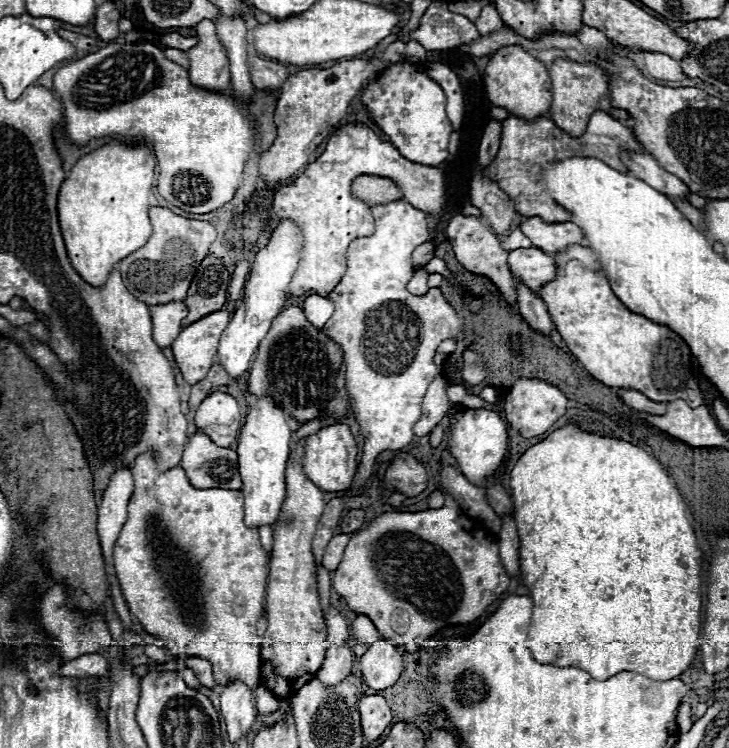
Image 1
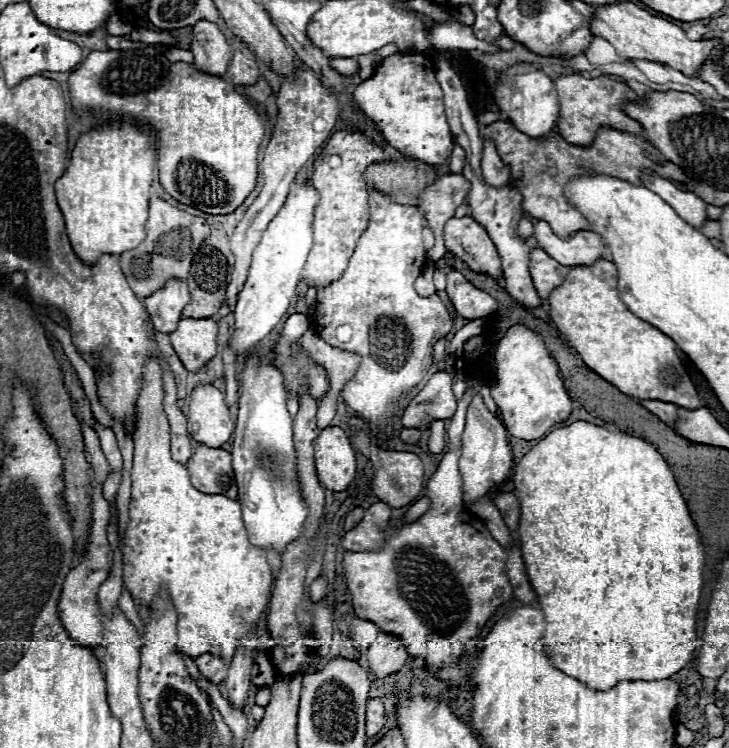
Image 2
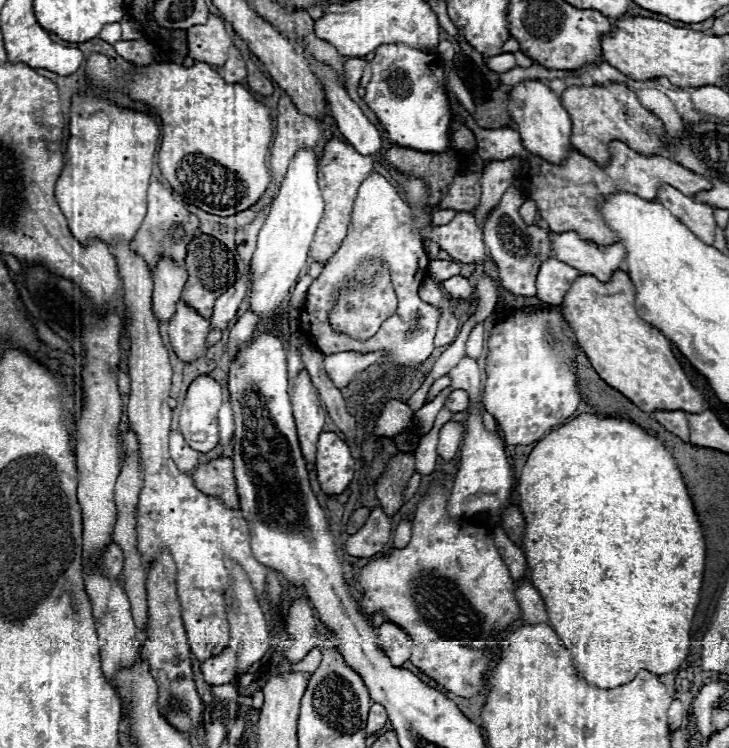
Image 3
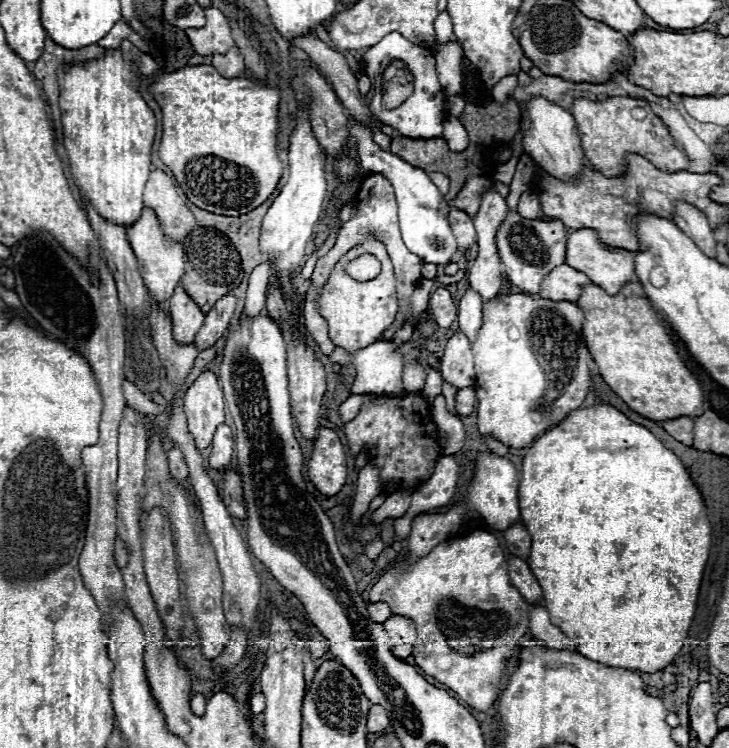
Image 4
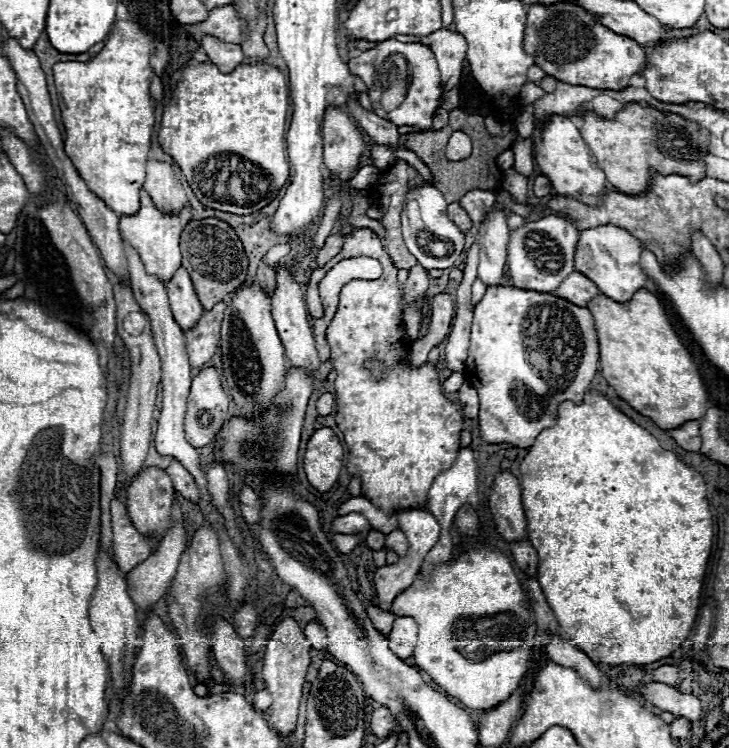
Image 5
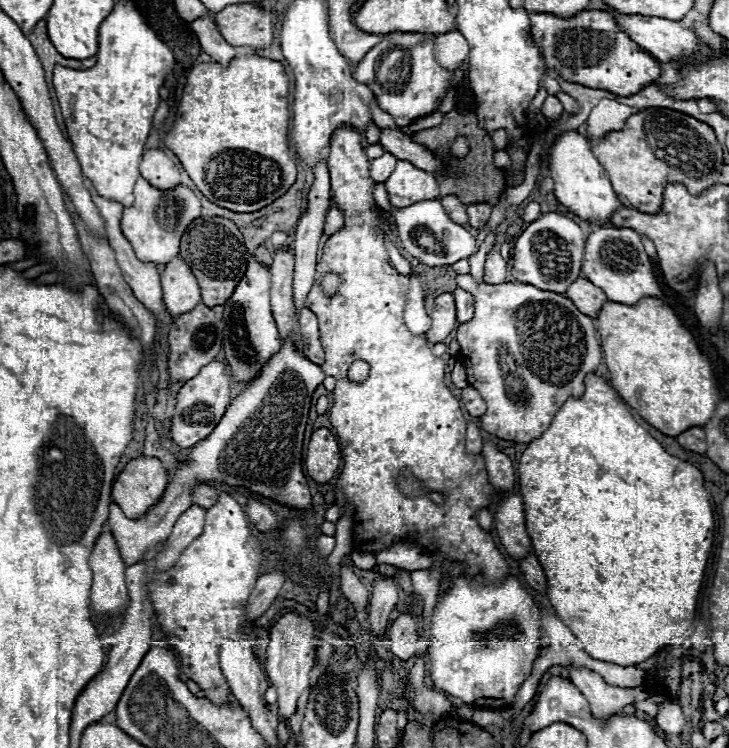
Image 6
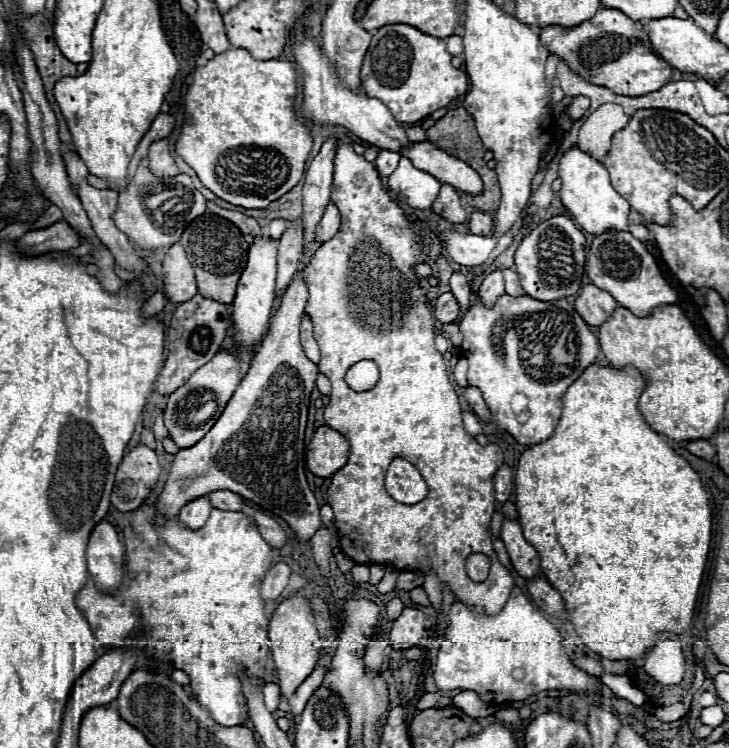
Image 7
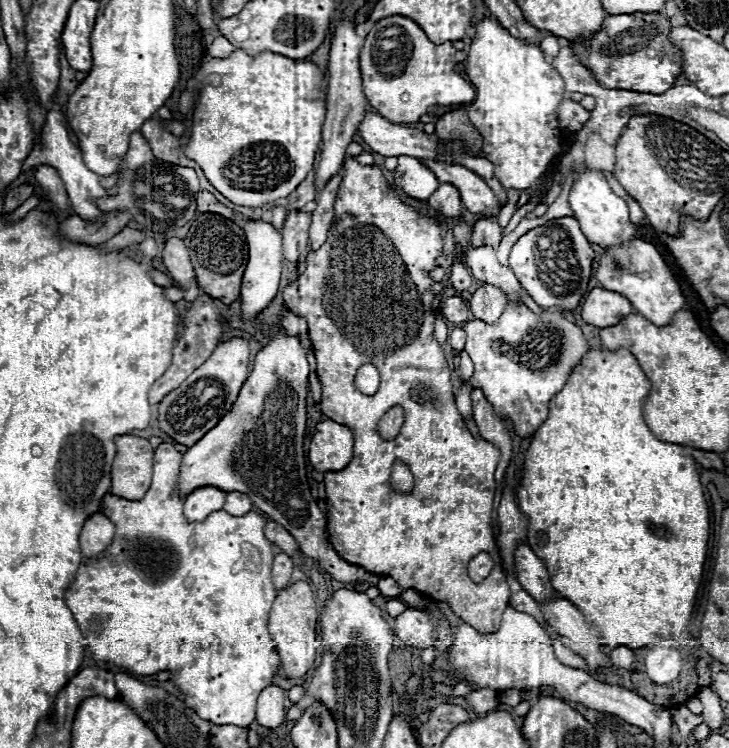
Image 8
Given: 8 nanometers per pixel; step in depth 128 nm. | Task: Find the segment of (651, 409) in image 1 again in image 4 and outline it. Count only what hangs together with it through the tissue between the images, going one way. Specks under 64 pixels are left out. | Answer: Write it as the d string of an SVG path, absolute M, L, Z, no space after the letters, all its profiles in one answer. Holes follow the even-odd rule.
M680 416L680 418L670 418L670 420L664 420L664 422L658 422L670 436L674 436L678 442L684 442L684 444L692 444L692 426L694 426L694 420L690 416Z

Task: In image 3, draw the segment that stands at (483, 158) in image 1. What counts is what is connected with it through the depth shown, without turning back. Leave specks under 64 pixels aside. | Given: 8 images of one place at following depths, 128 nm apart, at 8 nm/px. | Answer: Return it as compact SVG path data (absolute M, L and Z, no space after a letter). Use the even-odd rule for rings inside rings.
M516 158L486 162L482 178L480 178L480 182L482 182L482 198L480 198L480 206L474 212L478 226L482 226L486 214L494 206L498 206L502 194L510 188L518 168L520 168L520 162Z

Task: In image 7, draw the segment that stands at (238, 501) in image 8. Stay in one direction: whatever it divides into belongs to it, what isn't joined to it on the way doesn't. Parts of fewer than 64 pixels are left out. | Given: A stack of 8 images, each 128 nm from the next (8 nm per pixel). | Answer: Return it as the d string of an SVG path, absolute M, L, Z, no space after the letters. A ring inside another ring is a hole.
M216 490L216 492L210 492L208 494L208 500L214 508L220 508L220 510L232 510L232 512L238 512L242 510L242 496L234 494L234 492L228 492L228 490Z

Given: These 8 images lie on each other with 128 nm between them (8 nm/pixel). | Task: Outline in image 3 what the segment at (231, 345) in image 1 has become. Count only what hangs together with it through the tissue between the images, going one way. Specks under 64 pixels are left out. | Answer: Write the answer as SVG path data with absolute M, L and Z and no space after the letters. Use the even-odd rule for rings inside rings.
M300 150L290 162L286 180L272 202L272 210L258 234L258 246L252 256L252 290L248 294L248 310L260 318L258 326L268 322L288 296L288 290L298 284L302 266L308 260L308 248L316 226L322 218L324 202L318 188L318 162L312 150Z

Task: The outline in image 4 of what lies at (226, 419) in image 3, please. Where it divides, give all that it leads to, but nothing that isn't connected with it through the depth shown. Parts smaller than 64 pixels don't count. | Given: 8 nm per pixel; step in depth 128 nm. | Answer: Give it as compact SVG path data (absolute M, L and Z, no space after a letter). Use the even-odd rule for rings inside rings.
M220 424L216 434L214 434L214 440L212 440L212 454L208 458L210 460L210 468L224 470L230 464L232 448L234 448L234 442L232 442L230 426L228 424Z

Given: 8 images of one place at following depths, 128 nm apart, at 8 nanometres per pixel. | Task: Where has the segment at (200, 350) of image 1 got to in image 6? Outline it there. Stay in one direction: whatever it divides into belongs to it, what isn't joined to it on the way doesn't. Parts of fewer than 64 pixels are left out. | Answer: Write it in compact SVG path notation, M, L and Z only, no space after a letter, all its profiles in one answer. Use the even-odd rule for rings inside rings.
M174 258L166 264L162 272L162 290L166 308L176 318L192 312L192 308L200 304L198 282L182 258Z

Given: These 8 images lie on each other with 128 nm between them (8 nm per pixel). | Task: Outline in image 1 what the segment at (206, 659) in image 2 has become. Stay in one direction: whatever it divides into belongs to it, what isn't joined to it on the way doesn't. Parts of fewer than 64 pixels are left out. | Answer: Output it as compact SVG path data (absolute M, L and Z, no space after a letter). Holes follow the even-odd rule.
M192 656L192 658L184 658L184 664L194 670L196 678L200 680L202 686L206 686L206 688L214 688L214 686L216 686L216 680L214 680L214 676L212 676L212 666L208 664L208 660Z

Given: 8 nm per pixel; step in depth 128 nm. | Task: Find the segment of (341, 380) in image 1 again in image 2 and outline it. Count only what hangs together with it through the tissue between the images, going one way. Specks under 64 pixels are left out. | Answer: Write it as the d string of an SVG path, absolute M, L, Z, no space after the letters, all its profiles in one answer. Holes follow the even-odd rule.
M292 314L286 320L286 324L284 324L284 328L282 328L282 332L280 332L274 348L272 348L272 352L274 352L272 364L282 372L282 376L284 376L284 388L286 388L288 394L296 394L296 398L300 400L304 396L304 392L308 392L316 402L320 402L326 396L326 392L330 390L330 376L328 376L326 368L320 366L320 364L316 364L308 356L308 352L304 348L300 348L298 352L292 350L292 344L302 338L302 334L306 332L306 328L308 328L308 320L306 320L304 314Z

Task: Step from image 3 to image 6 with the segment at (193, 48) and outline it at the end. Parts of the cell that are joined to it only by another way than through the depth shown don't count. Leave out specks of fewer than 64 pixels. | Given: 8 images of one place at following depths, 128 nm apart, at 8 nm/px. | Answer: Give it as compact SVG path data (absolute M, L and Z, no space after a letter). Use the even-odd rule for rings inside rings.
M234 4L214 14L216 26L228 44L264 48L272 44L274 14L258 4Z

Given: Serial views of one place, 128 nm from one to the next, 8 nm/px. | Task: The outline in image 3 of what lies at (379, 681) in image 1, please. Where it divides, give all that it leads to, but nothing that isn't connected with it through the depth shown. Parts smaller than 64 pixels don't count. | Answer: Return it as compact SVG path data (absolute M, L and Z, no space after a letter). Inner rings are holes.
M384 622L376 632L376 640L380 640L380 650L390 658L396 668L410 658L412 640L396 624Z

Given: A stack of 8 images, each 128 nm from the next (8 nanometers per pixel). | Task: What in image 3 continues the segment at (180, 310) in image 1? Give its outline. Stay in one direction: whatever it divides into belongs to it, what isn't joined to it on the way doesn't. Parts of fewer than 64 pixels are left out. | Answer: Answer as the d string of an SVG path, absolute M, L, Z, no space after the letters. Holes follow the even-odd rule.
M162 258L158 260L152 272L152 280L154 280L154 294L152 294L154 316L162 322L168 322L176 314L176 304L182 298L188 272L184 268L178 268L172 260Z

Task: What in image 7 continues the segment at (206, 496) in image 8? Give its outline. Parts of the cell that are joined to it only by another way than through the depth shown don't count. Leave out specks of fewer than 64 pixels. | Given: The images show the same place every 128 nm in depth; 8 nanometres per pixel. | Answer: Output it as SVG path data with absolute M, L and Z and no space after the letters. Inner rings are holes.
M202 496L202 498L196 498L196 500L188 502L188 504L180 510L178 520L180 520L186 528L190 528L190 530L198 530L198 528L202 528L202 526L206 524L206 520L208 520L208 516L210 516L210 510L212 510L212 506L210 506L208 498Z

